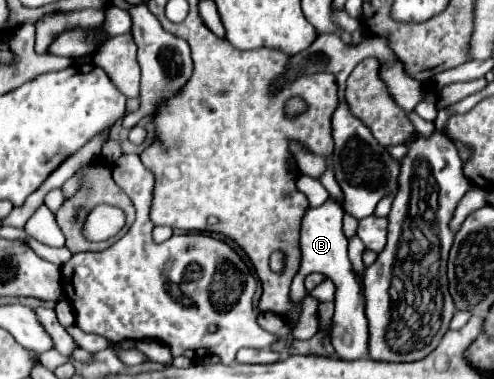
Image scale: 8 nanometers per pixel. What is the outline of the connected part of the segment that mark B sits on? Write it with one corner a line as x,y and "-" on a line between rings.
329,197
321,207
305,209
301,221
301,267
292,280
290,298
294,303
301,302
306,296
305,275
319,271
325,273
337,287
335,291
335,327
331,329
331,343
341,359
359,359
367,355
367,321
365,321
365,299
361,277
353,271
347,257
347,237
341,229
343,207
337,199

